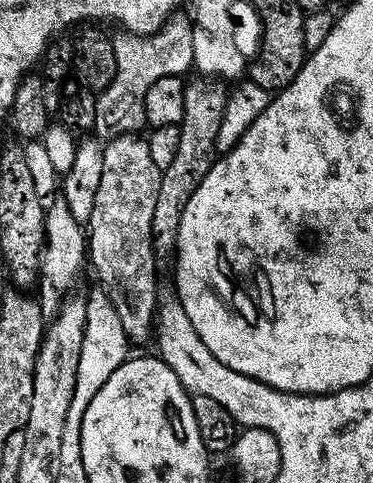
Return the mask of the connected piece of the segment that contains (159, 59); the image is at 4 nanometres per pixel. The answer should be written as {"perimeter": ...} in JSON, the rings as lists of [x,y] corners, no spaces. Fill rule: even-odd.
{"perimeter":[[[177,17],[171,18],[157,33],[153,36],[134,35],[129,38],[130,46],[118,50],[116,79],[111,83],[103,93],[97,94],[94,103],[94,120],[92,129],[99,138],[109,139],[118,137],[122,133],[137,134],[138,128],[146,125],[146,116],[144,115],[144,95],[148,95],[148,87],[156,83],[156,79],[162,77],[185,76],[186,71],[194,67],[194,35],[191,22],[180,21]]]}

